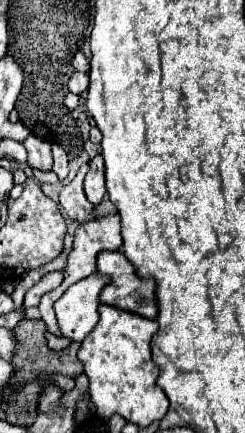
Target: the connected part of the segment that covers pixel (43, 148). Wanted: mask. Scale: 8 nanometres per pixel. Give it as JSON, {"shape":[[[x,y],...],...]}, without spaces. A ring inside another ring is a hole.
{"shape":[[[30,134],[24,140],[24,148],[28,152],[28,164],[30,168],[38,168],[38,170],[50,170],[52,168],[52,150],[50,150],[50,142]]]}

